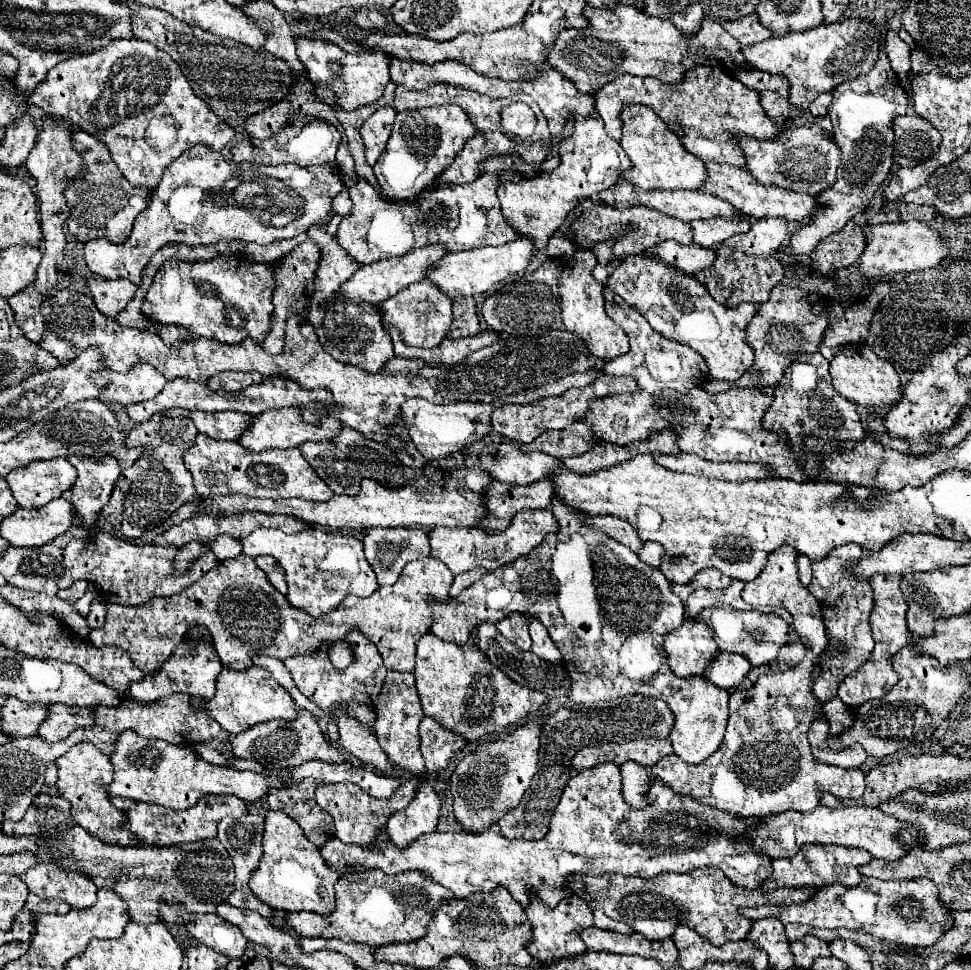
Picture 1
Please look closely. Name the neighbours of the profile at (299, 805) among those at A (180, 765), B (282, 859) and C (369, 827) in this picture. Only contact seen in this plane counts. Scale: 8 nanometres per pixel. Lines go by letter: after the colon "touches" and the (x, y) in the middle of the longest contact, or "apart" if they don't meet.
A: touches (277, 788)
B: touches (297, 824)
C: touches (324, 810)

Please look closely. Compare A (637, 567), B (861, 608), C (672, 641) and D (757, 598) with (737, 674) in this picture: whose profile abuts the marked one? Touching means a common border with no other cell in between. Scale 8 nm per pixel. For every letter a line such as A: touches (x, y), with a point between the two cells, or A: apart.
A: touches (714, 684)
B: apart
C: touches (710, 662)
D: apart

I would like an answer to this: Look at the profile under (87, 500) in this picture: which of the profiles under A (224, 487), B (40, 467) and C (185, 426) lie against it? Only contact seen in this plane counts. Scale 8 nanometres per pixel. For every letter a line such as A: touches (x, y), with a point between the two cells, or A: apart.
A: apart
B: touches (76, 473)
C: touches (112, 492)

